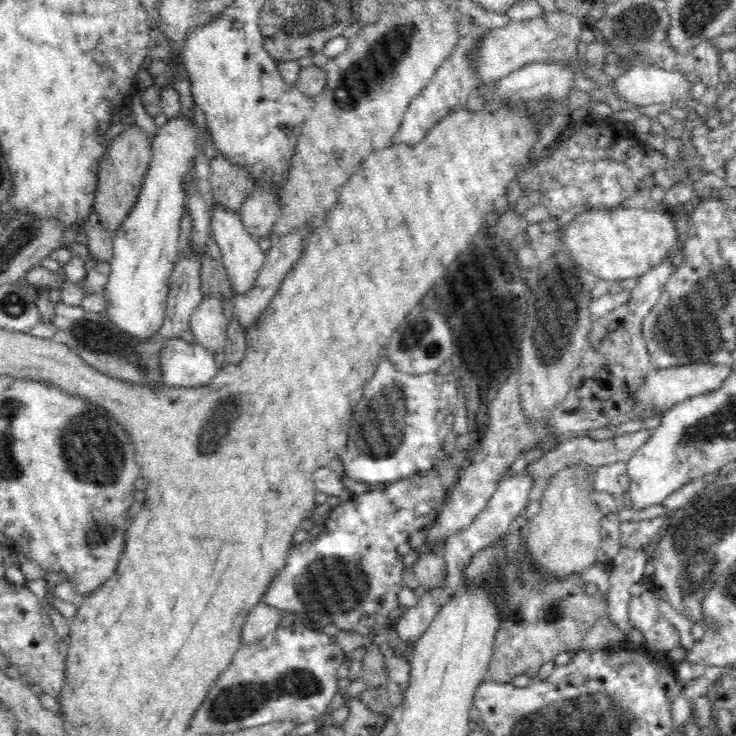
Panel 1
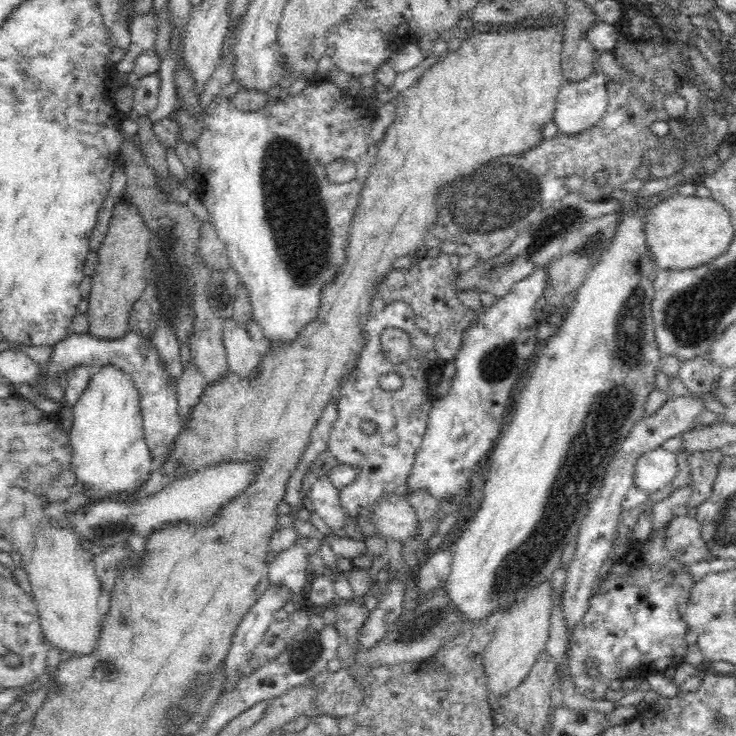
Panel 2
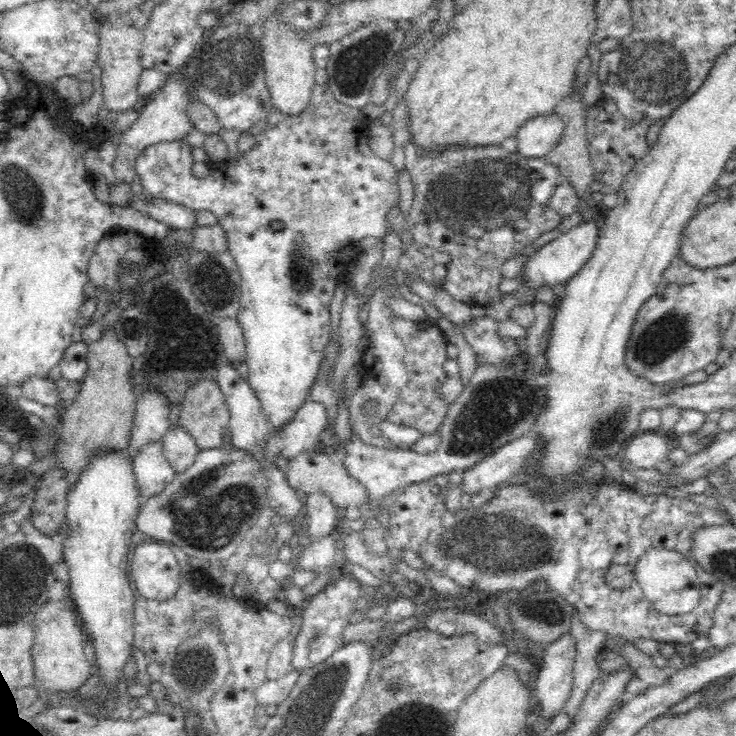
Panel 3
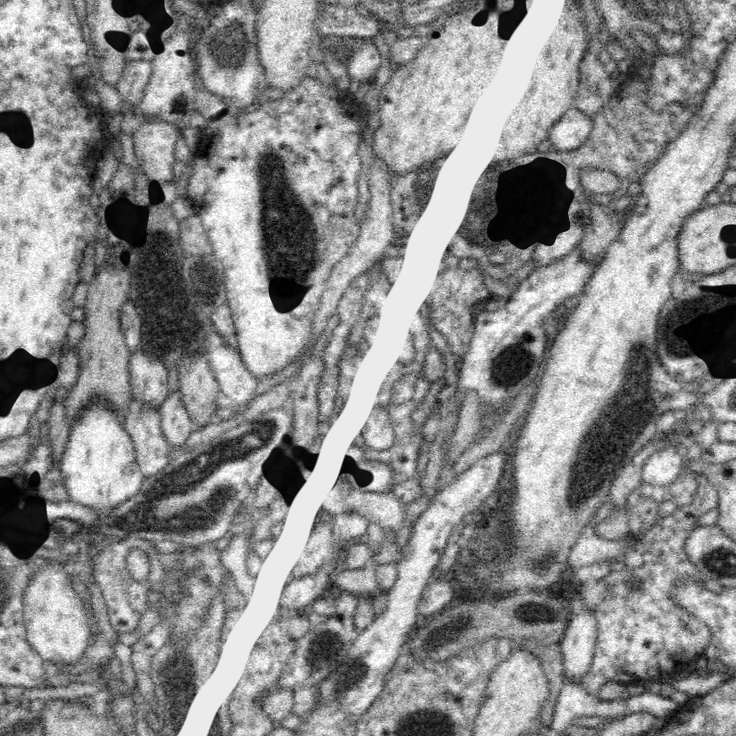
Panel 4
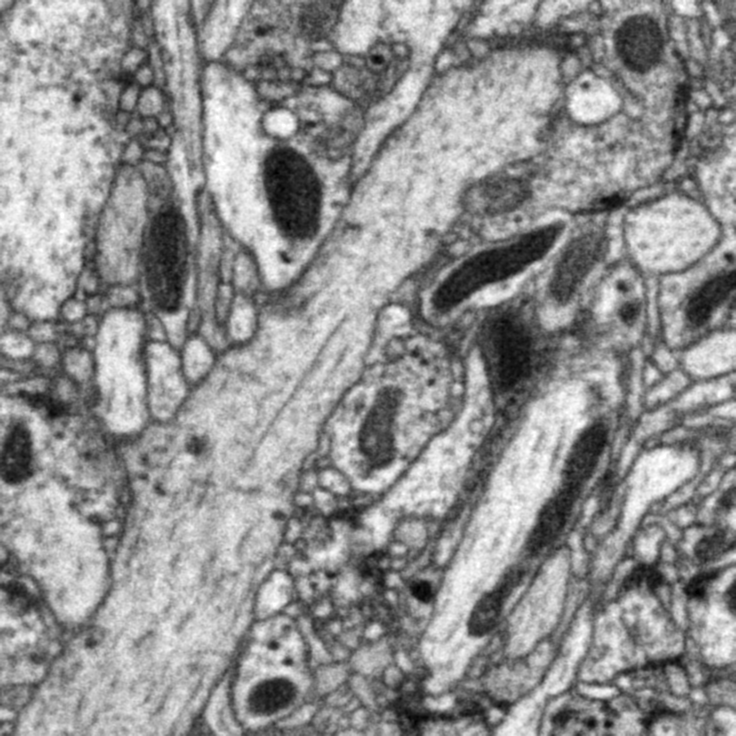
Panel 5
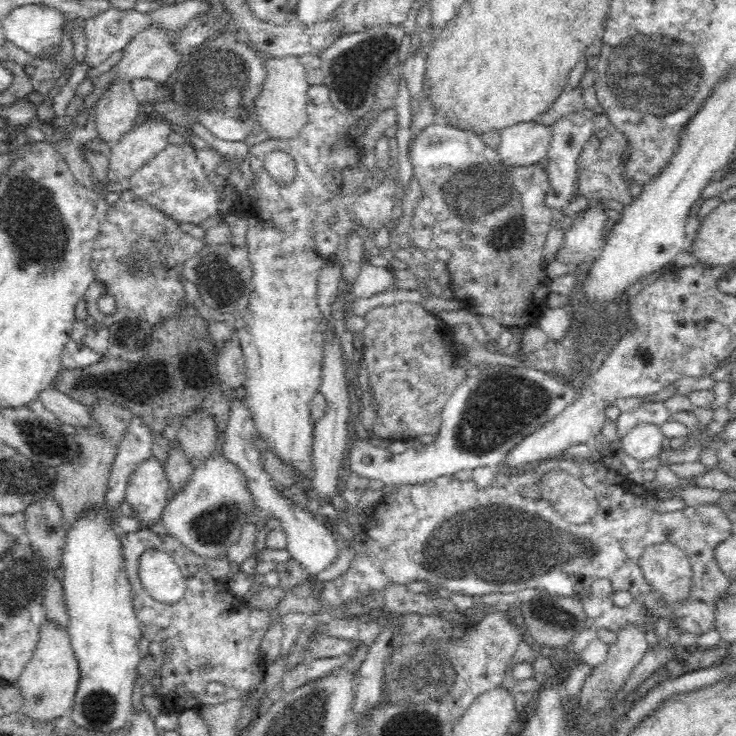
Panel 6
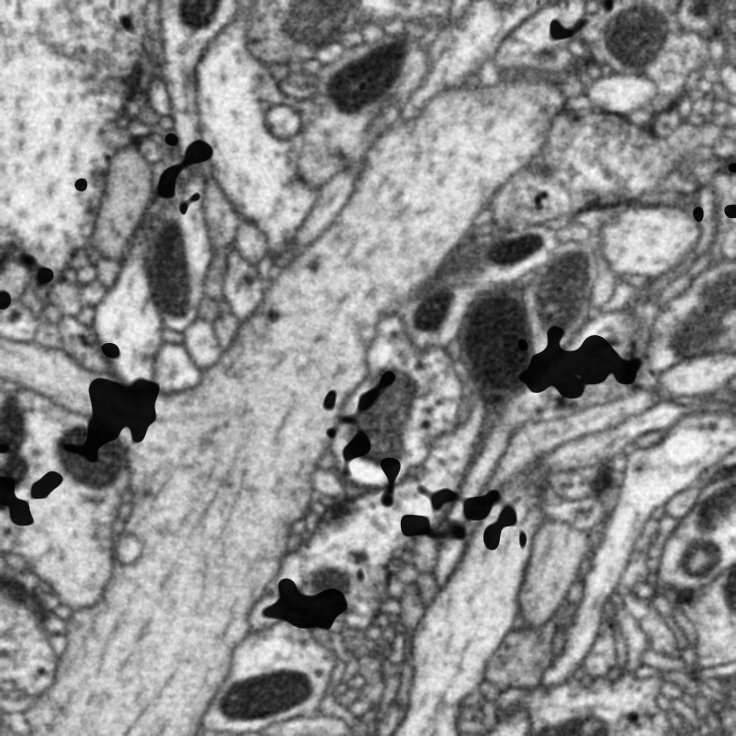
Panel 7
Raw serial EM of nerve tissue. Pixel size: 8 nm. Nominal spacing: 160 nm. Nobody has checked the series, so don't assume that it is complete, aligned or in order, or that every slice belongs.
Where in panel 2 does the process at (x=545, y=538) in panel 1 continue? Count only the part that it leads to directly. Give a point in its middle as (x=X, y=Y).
(x=523, y=633)

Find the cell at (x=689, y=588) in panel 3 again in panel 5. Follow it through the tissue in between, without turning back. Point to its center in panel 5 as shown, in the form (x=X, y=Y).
(x=734, y=614)

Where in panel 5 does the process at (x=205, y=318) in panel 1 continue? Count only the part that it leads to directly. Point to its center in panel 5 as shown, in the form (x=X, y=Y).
(x=197, y=358)

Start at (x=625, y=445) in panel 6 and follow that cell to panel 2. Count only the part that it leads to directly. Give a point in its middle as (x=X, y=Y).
(x=657, y=470)

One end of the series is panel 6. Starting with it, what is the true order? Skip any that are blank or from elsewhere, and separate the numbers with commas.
6, 3, 4, 2, 5, 7, 1

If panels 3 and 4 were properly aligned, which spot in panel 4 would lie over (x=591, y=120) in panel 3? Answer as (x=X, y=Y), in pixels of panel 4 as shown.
(x=602, y=126)

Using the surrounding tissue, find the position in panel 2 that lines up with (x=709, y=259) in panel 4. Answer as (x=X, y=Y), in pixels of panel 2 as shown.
(x=697, y=253)

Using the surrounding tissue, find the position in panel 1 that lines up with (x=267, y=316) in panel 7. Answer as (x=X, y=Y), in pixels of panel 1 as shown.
(x=267, y=316)

